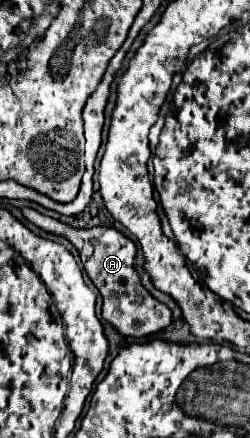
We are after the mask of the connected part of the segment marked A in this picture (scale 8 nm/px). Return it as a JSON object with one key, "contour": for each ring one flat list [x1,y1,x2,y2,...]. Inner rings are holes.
{"contour":[[22,208,22,214,36,224,38,228,46,230,46,232,54,232,60,236,66,236,76,250,80,252,82,264,88,272,88,276,92,278,92,282,96,284,96,288,100,290,102,298,104,298,104,306,102,306,102,316,104,320,108,320,120,334,124,336,134,336,134,338,142,338,148,334,156,334,158,330,166,328,172,322,172,312,166,304,158,302,140,282,140,274,134,266,134,258,136,258,136,244,126,238,120,230,116,228,108,228,108,226,94,226,94,228,72,228,56,218,50,218,46,214,40,214,34,208]]}

